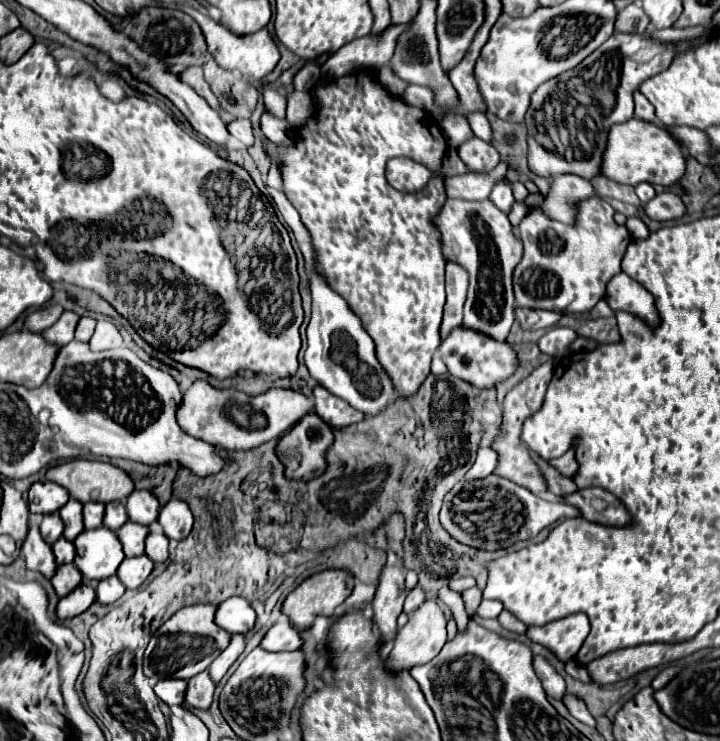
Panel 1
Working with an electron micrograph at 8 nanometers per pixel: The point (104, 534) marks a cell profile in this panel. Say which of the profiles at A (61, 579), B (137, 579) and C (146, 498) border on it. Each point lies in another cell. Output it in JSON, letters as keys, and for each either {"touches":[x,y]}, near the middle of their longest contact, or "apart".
{"A":{"touches":[79,570]},"B":{"touches":[120,565]},"C":"apart"}

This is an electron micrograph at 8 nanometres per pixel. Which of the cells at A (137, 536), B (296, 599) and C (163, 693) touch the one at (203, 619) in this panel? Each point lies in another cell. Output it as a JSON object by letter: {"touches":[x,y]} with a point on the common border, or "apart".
{"A":"apart","B":"apart","C":{"touches":[171,678]}}

